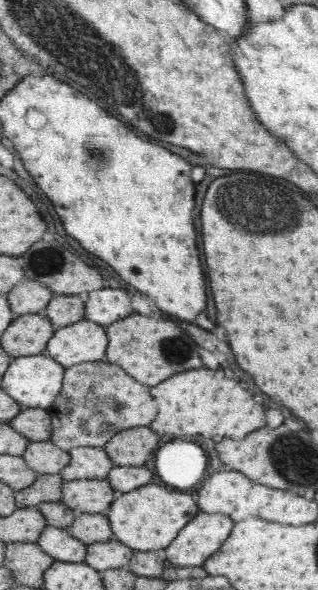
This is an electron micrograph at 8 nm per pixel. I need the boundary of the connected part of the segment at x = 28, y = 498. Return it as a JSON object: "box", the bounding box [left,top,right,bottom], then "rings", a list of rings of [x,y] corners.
{"box":[17,474,65,508],"rings":[[[38,474],[31,486],[17,492],[18,508],[37,507],[41,502],[61,501],[61,486],[65,480],[57,474]]]}

